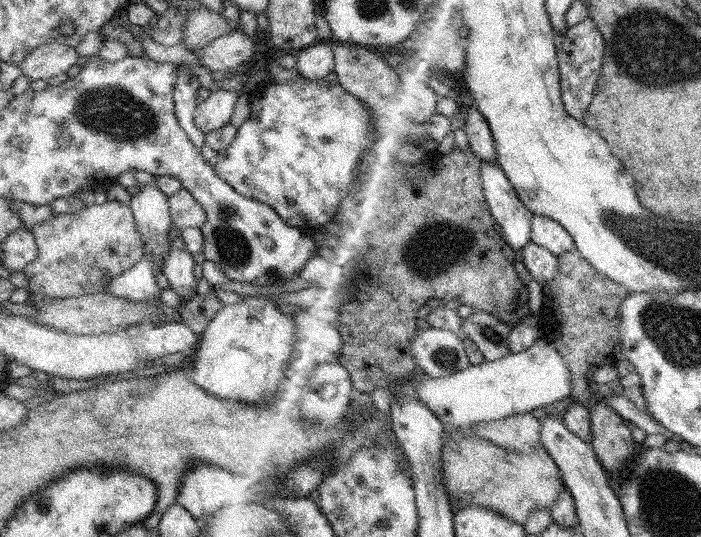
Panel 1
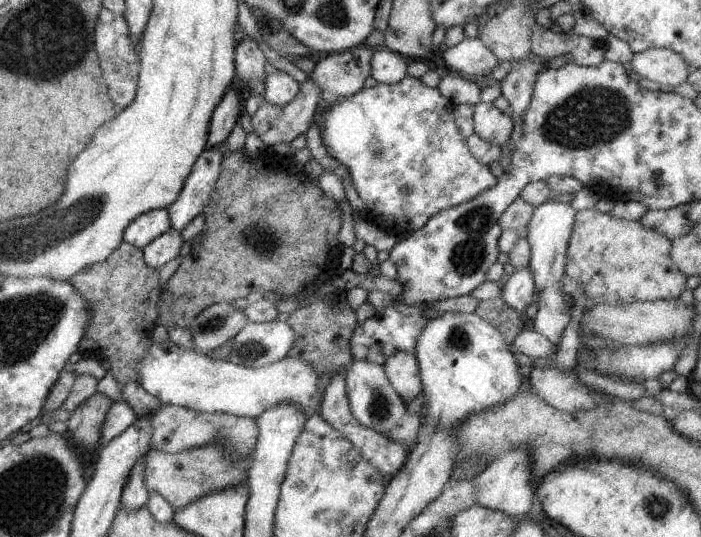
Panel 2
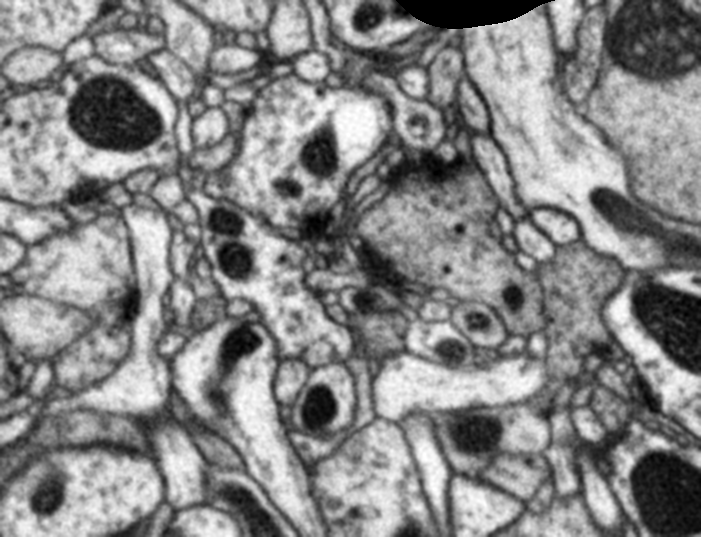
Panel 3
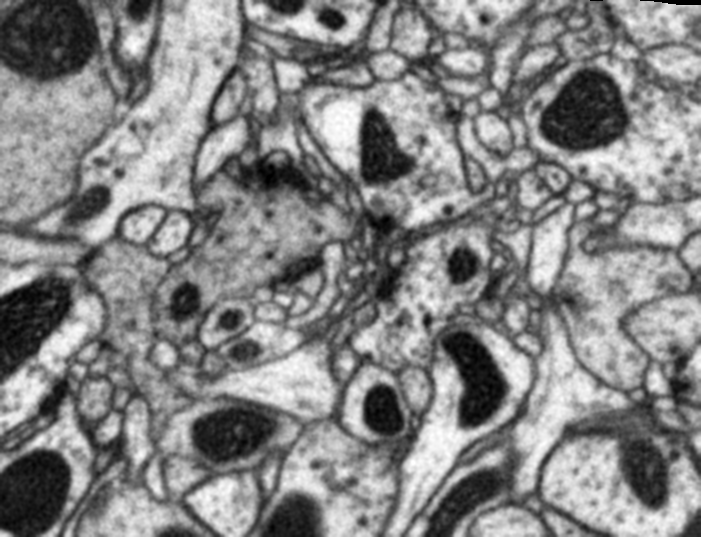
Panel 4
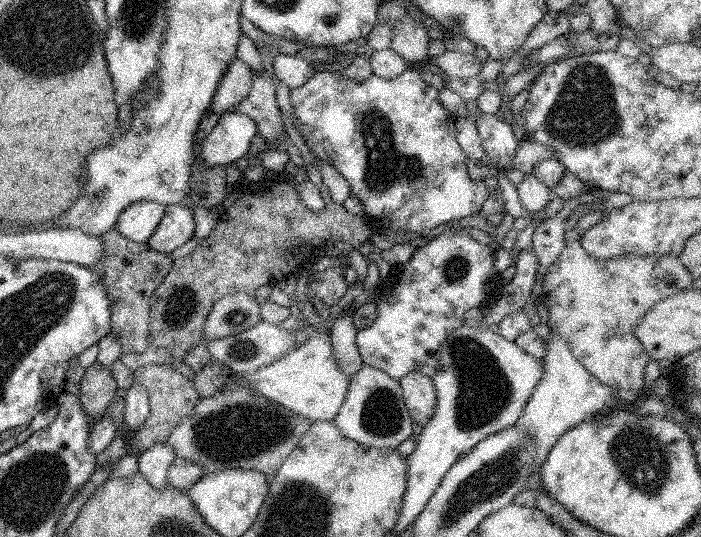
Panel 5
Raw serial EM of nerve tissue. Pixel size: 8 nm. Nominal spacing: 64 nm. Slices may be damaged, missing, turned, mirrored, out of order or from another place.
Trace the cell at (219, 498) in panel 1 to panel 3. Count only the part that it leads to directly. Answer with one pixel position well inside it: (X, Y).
(141, 387)

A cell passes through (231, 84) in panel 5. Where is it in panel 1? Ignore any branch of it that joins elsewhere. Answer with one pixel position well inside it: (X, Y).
(480, 141)

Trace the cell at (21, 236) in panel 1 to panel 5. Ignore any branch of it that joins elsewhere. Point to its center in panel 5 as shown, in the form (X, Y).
(700, 251)

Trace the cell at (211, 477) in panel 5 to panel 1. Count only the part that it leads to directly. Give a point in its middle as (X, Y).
(479, 531)

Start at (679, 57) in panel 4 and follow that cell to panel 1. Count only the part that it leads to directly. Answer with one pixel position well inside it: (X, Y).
(42, 65)

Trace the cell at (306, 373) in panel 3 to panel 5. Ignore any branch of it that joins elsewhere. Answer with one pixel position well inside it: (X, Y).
(418, 391)

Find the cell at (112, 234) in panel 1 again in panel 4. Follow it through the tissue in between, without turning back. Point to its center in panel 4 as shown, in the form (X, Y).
(594, 291)

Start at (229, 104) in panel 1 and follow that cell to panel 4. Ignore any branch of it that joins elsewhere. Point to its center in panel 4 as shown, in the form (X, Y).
(492, 132)

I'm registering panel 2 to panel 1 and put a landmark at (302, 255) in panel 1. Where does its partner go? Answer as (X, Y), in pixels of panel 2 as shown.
(401, 261)

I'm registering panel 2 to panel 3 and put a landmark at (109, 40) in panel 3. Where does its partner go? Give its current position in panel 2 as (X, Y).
(591, 40)

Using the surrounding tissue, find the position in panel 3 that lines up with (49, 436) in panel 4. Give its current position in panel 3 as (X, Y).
(651, 436)

